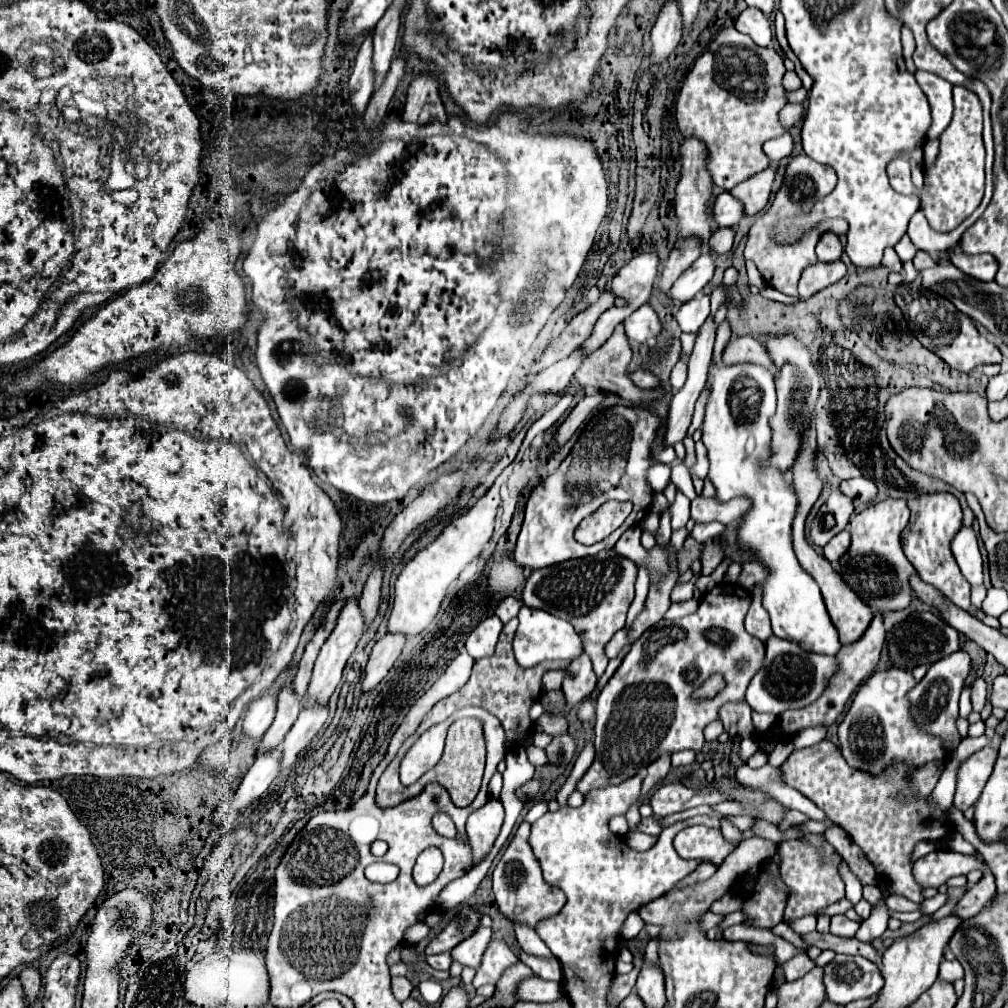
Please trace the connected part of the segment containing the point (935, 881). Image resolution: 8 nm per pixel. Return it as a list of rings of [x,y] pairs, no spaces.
[[[934,850],[914,862],[912,874],[918,886],[938,888],[946,884],[946,880],[950,880],[952,876],[966,876],[976,868],[980,868],[982,872],[988,870],[984,860],[976,856],[958,854],[952,850]]]

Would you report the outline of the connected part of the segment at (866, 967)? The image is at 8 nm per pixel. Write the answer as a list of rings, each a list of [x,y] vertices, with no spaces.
[[[838,954],[824,966],[826,998],[838,1006],[874,996],[882,984],[884,980],[878,966],[862,956]]]

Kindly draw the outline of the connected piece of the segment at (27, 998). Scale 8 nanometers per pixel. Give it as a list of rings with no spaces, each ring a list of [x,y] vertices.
[[[32,966],[24,968],[20,972],[20,984],[22,984],[22,990],[24,990],[24,1002],[26,1002],[26,1006],[30,1006],[40,992],[40,972]]]

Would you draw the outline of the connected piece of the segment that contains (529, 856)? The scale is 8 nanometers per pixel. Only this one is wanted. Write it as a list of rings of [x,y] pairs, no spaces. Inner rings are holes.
[[[522,822],[494,870],[494,896],[506,918],[528,922],[528,926],[536,926],[538,920],[558,914],[558,910],[562,910],[562,906],[566,904],[566,896],[560,888],[548,886],[548,882],[542,878],[542,868],[540,862],[536,862],[536,856],[528,844],[528,836],[530,824]]]

